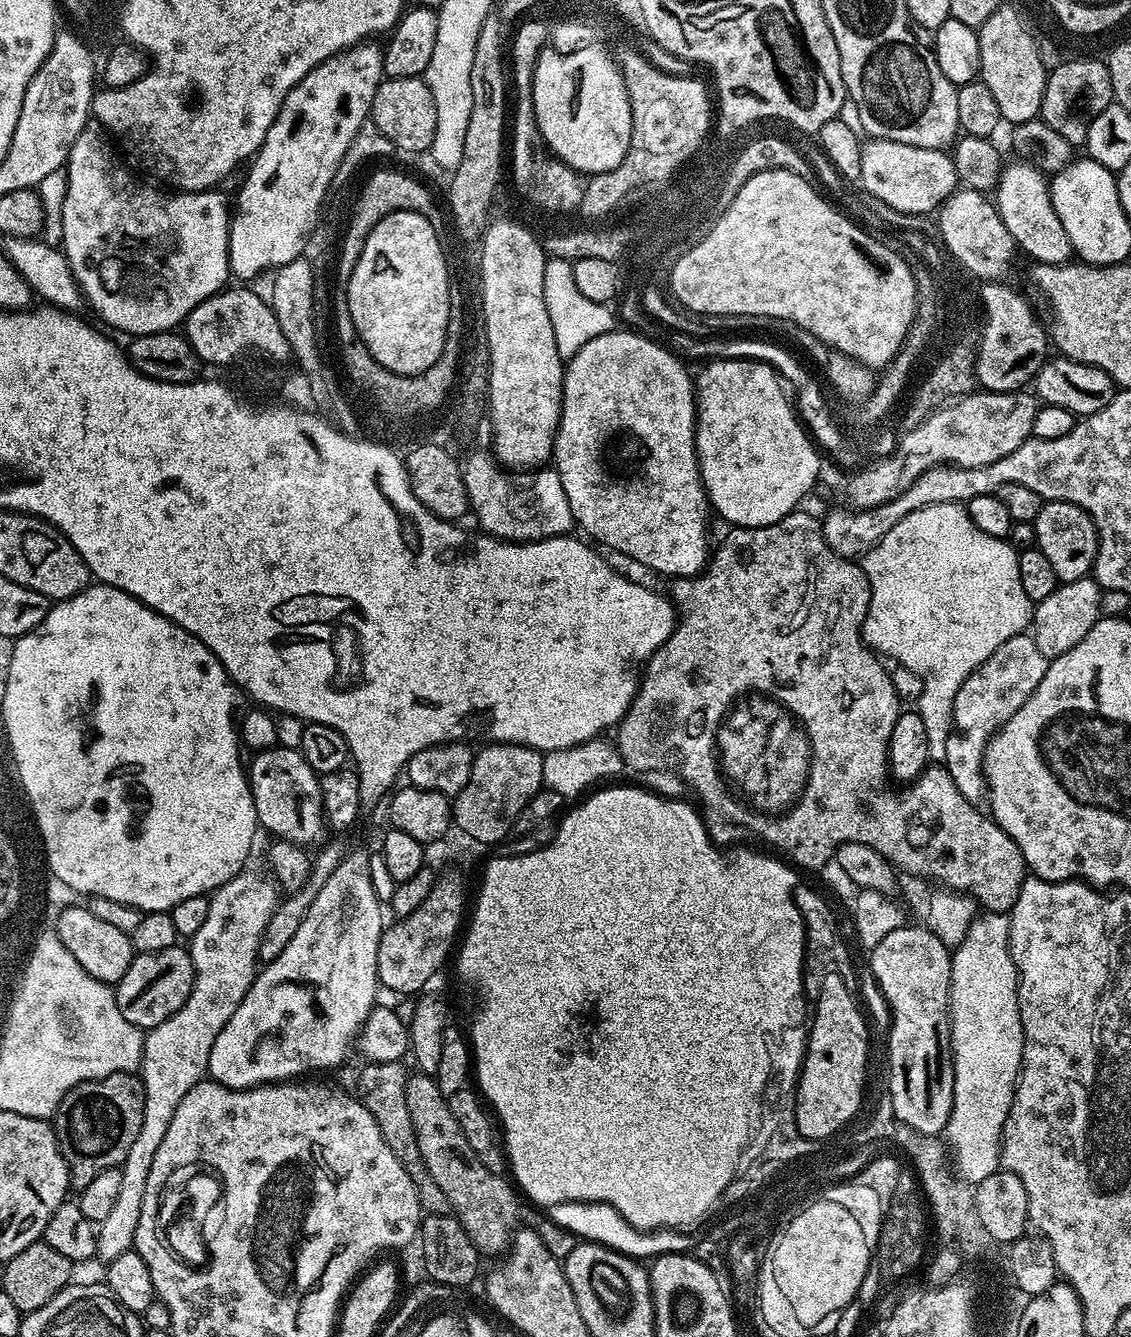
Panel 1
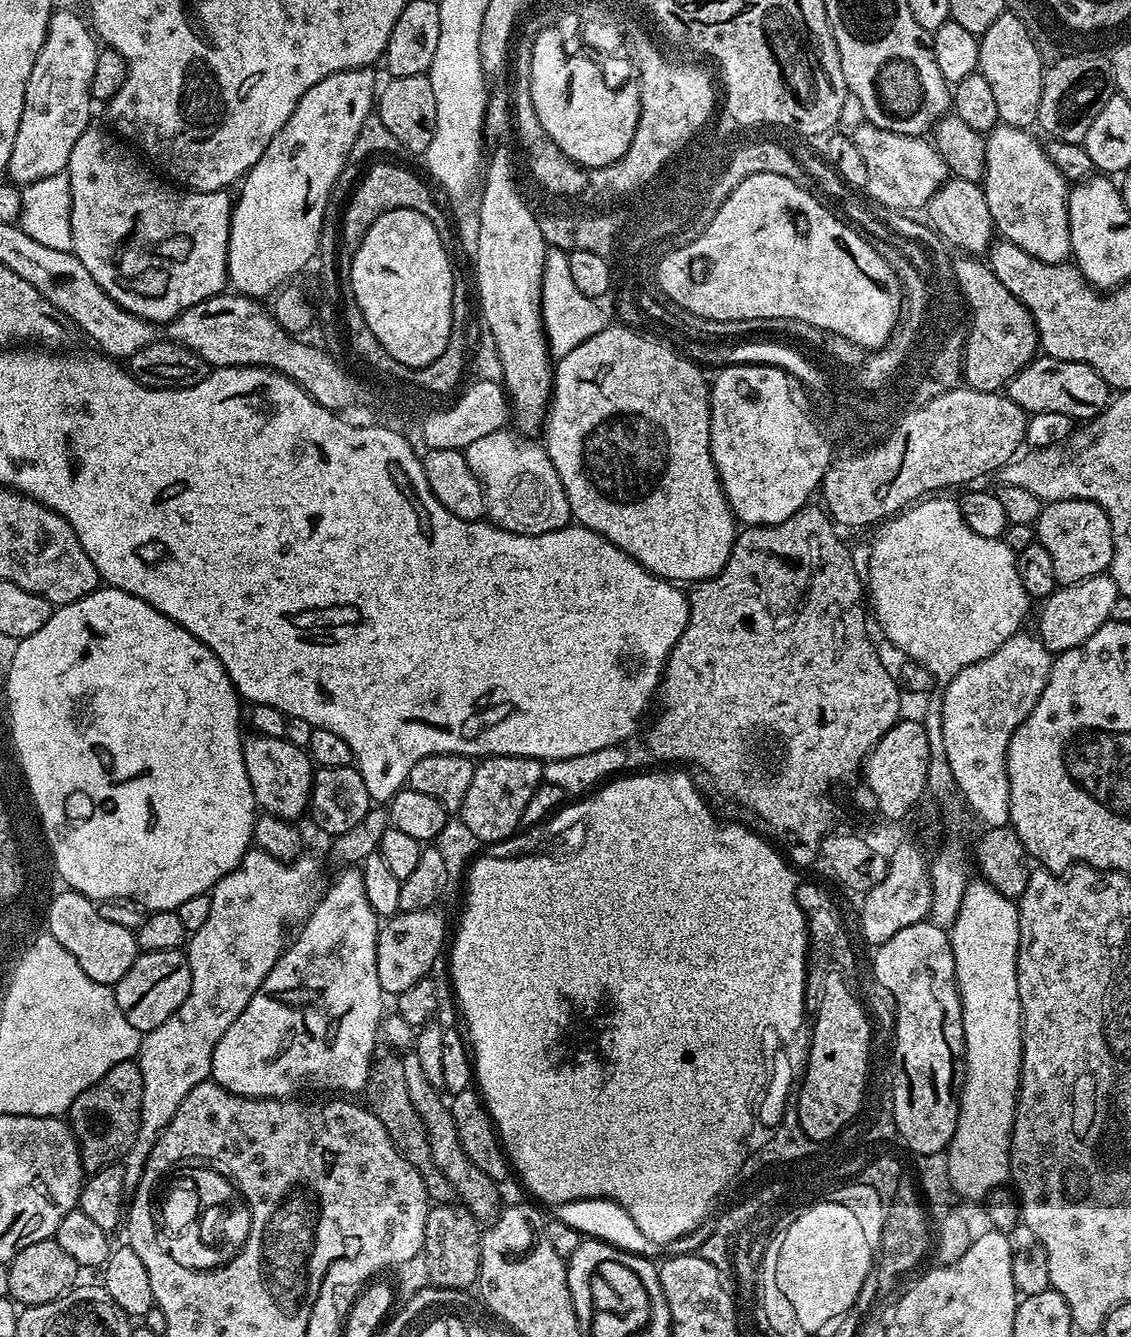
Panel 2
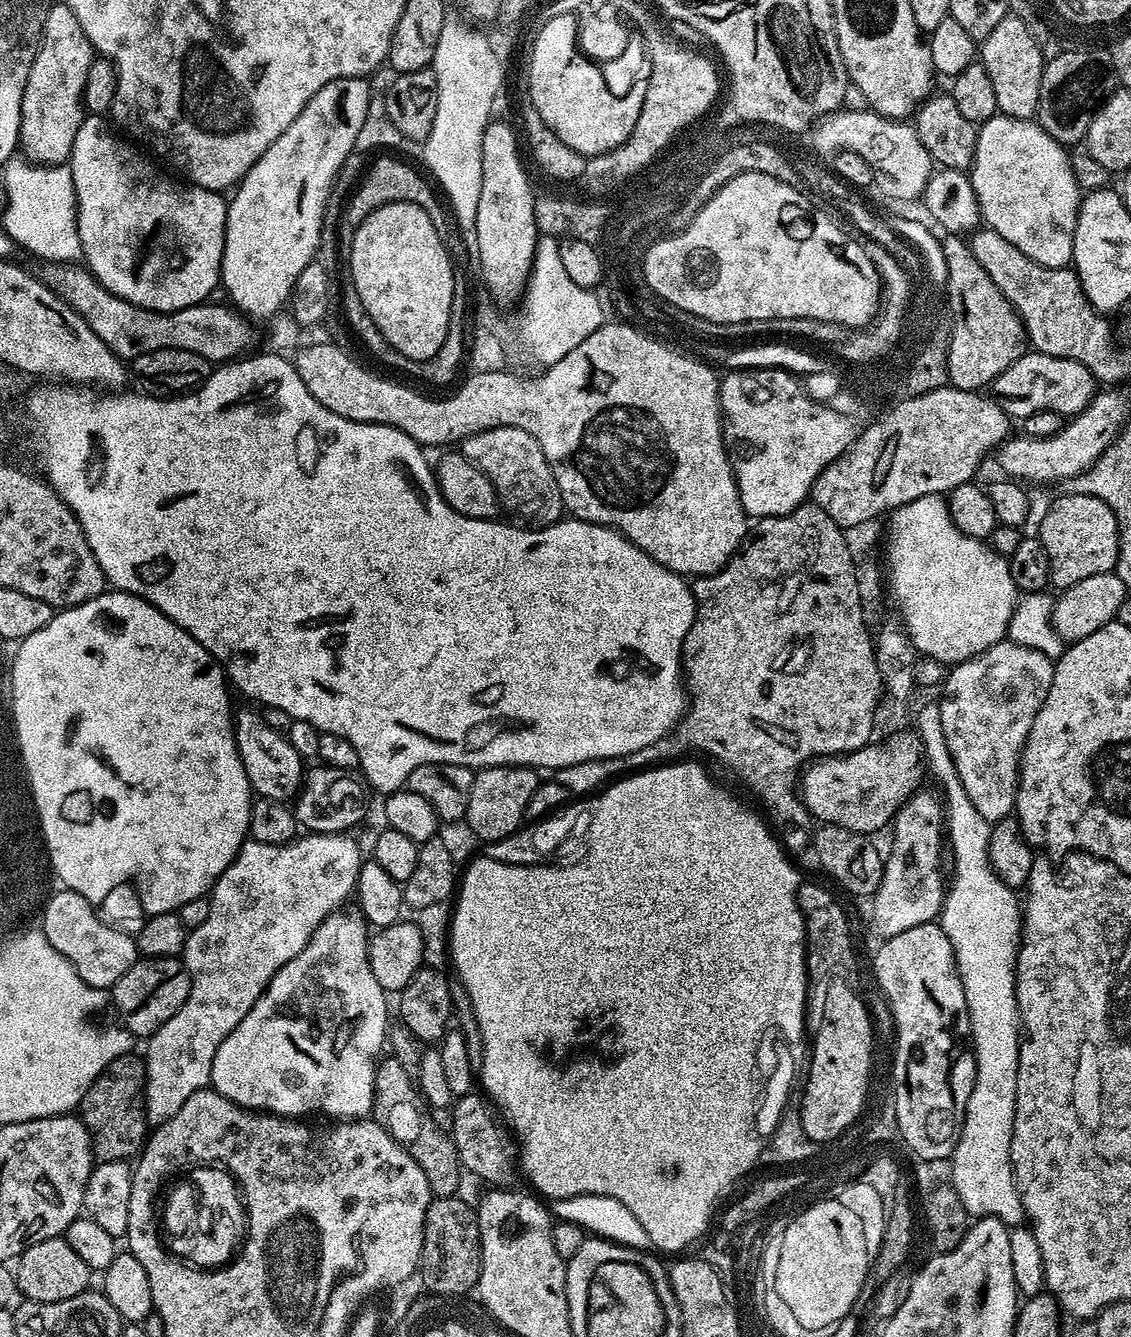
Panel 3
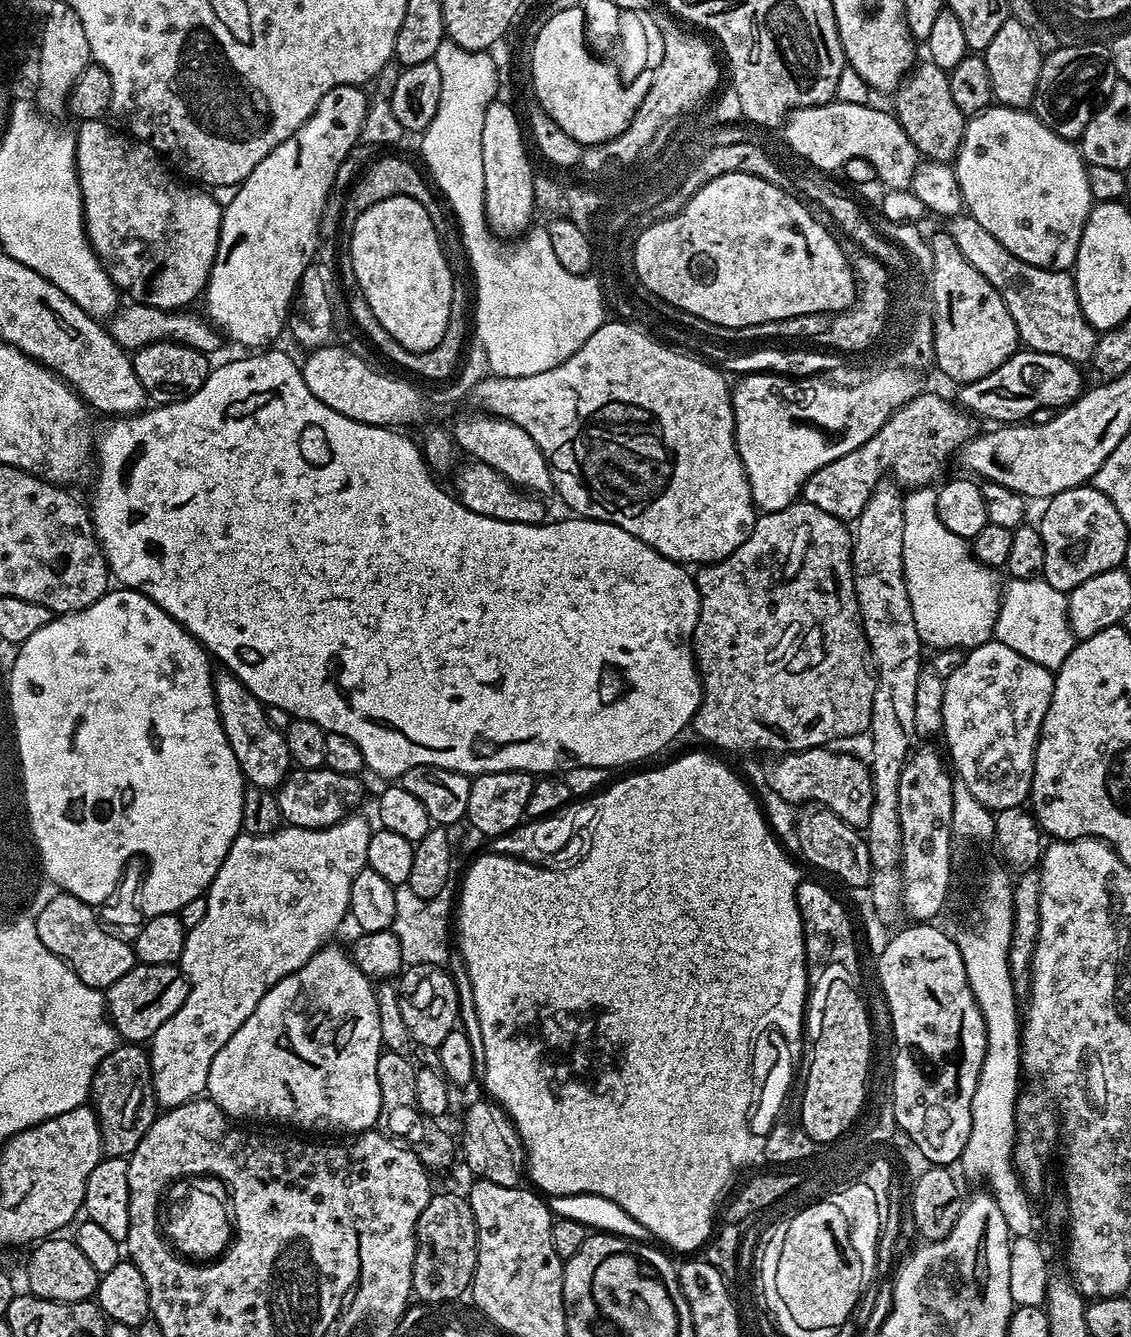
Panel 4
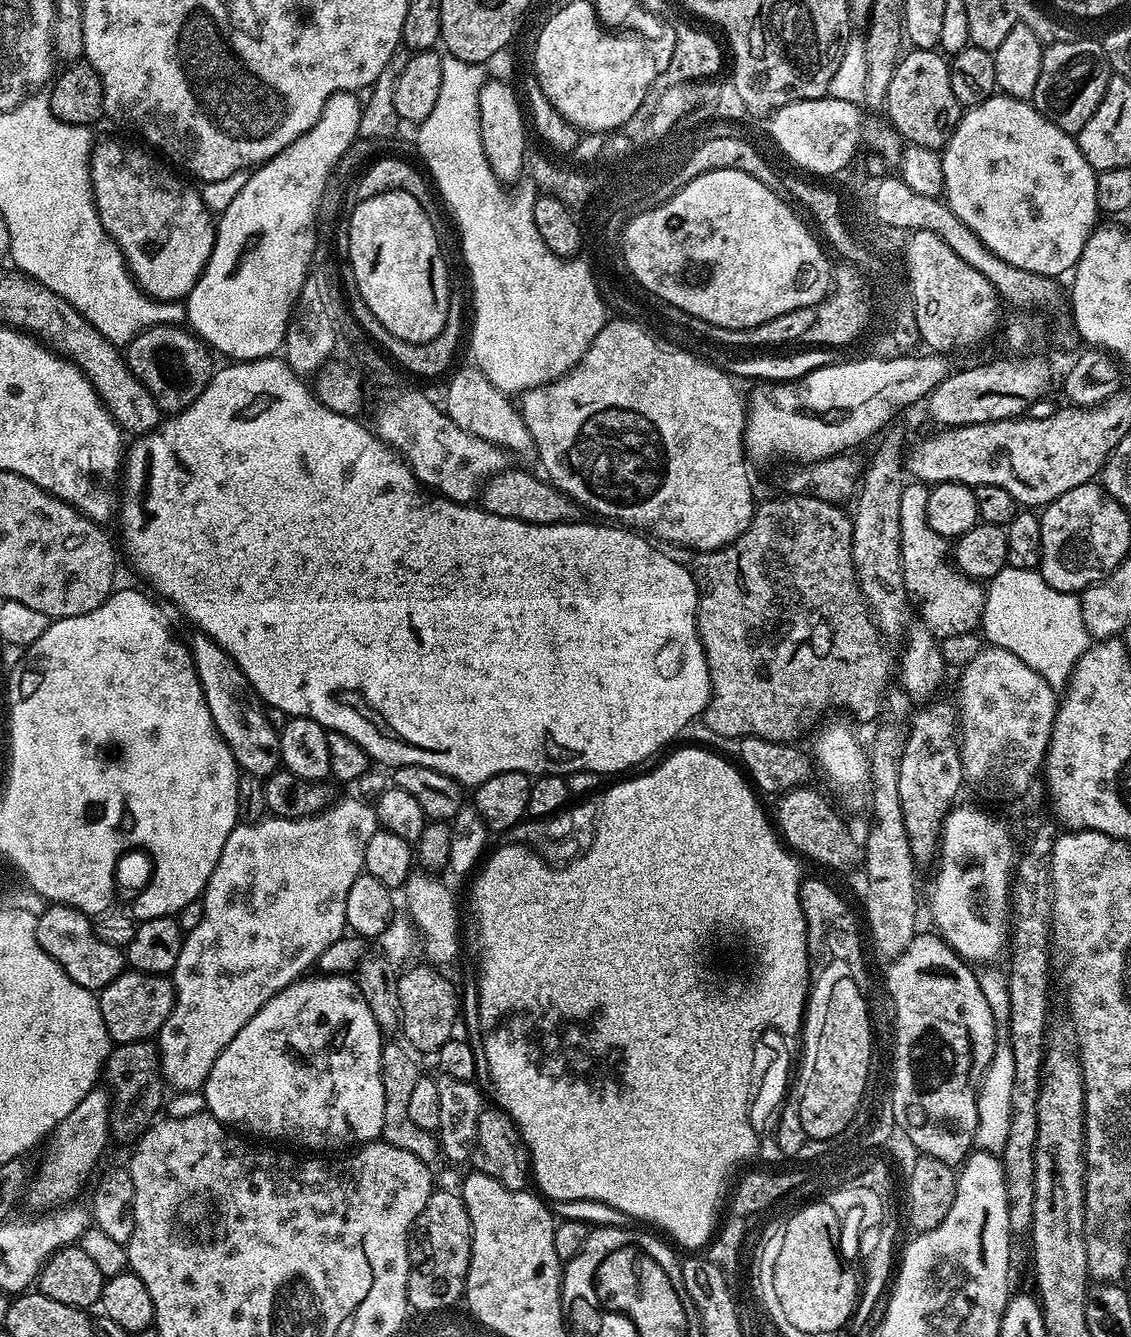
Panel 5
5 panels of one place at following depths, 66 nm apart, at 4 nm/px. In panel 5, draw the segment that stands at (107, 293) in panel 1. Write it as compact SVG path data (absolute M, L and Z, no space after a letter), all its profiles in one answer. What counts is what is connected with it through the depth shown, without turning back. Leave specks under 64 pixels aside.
M120 140L99 141L93 147L92 197L98 218L120 247L137 288L154 300L180 302L208 264L216 241L214 216L187 179L179 180L167 163L159 164L151 151L140 148Z

